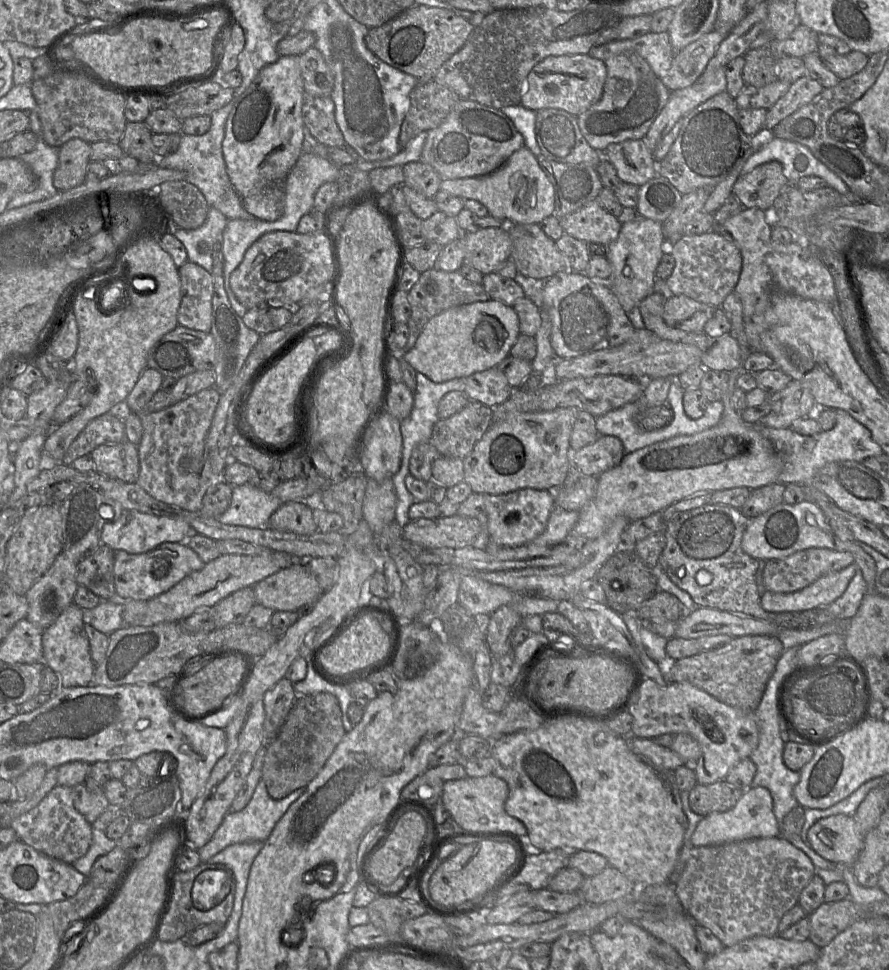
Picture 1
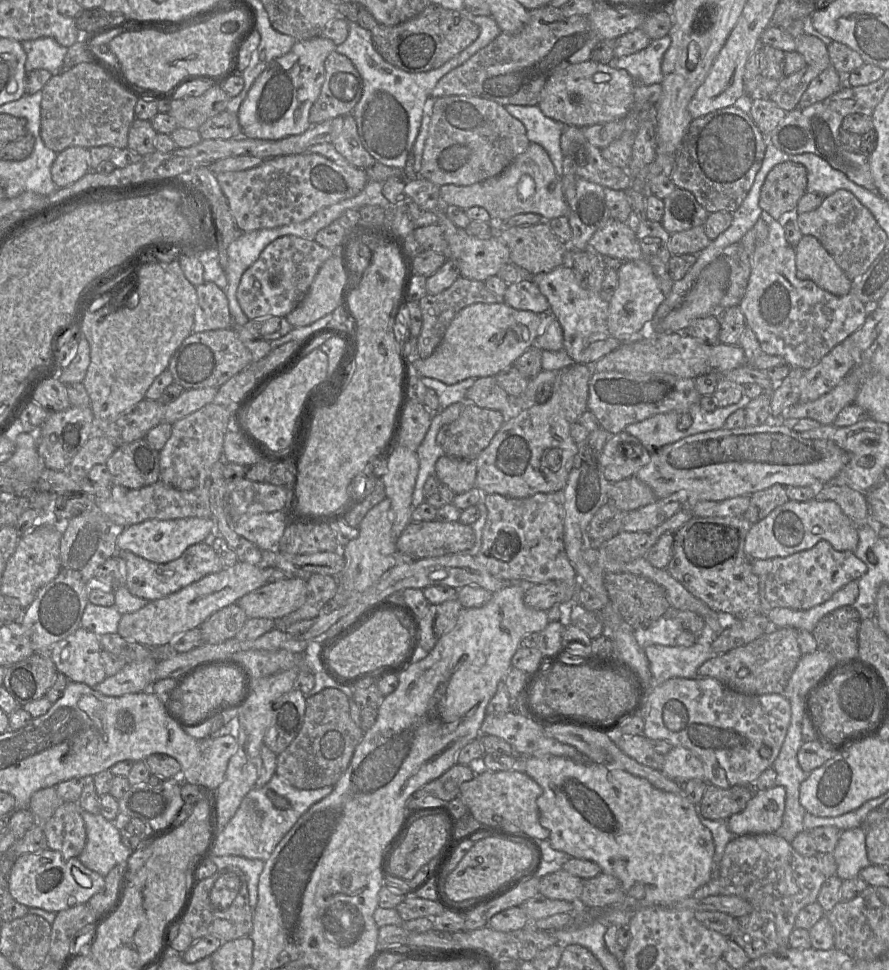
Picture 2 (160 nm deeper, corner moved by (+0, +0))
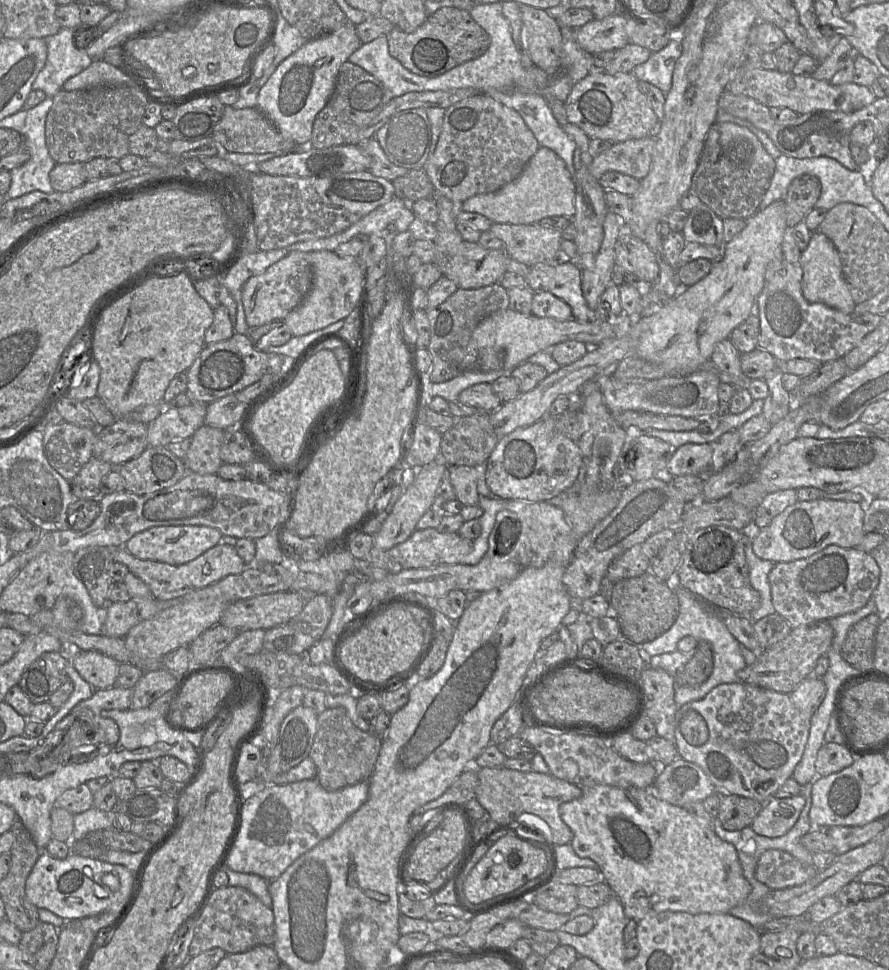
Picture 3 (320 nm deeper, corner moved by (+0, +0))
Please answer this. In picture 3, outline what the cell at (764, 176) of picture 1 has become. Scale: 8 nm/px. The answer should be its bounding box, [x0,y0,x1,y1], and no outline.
[783,174,821,228]

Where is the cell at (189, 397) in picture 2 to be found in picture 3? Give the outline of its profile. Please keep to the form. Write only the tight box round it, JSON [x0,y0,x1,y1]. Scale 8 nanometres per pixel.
[147,402,208,447]

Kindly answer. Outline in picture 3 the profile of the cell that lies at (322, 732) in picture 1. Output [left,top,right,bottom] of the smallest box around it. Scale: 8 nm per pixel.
[309,708,381,790]

